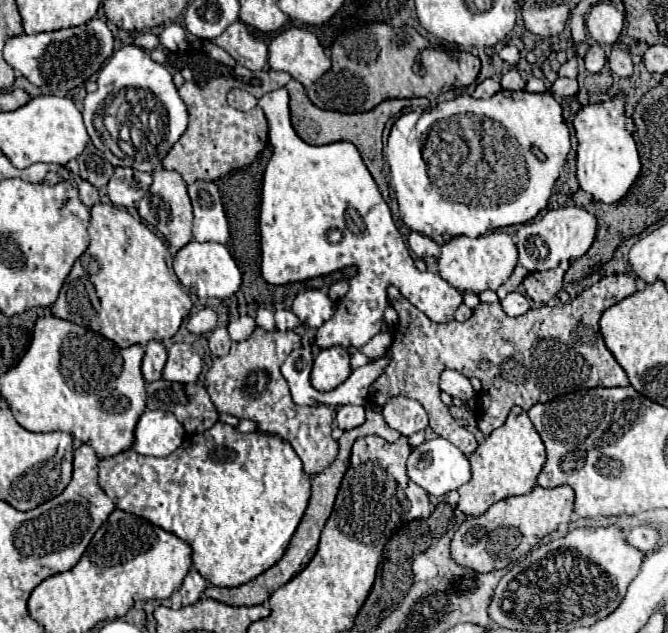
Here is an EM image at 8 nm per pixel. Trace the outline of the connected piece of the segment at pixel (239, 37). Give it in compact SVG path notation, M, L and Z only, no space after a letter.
M240 21L232 23L220 37L214 39L214 43L250 71L262 71L266 67L266 43L258 41Z

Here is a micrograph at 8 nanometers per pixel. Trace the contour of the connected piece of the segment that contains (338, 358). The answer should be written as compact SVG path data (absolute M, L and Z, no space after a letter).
M328 347L316 355L310 381L312 387L318 391L332 391L340 383L344 383L350 373L350 355L346 353L346 349Z

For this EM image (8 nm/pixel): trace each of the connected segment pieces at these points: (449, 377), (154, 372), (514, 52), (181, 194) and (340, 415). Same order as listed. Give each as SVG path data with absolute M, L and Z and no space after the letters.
M446 369L440 375L440 389L446 391L450 397L460 397L464 401L470 401L476 395L468 377L464 377L462 373L452 371L452 369Z
M150 341L146 345L146 355L142 359L142 375L144 375L144 381L156 381L162 377L162 369L166 365L166 357L168 357L168 351L164 347L164 343L160 341Z
M504 45L504 47L500 49L500 57L502 57L506 63L516 65L518 59L520 59L520 53L518 53L518 49L516 49L514 45Z
M162 167L154 171L154 183L150 185L150 191L140 199L138 213L146 223L162 233L172 247L182 249L186 243L192 241L192 205L186 193L186 183L176 171L168 171Z
M342 405L336 413L336 425L344 431L354 429L364 423L364 407L360 405Z

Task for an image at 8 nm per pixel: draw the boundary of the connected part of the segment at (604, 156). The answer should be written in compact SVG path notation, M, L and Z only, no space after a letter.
M618 93L608 101L592 103L580 107L574 117L574 131L578 139L578 161L576 161L576 177L580 187L594 197L594 201L616 203L620 201L630 185L636 181L640 173L640 155L634 141L634 121L626 115L626 97Z

